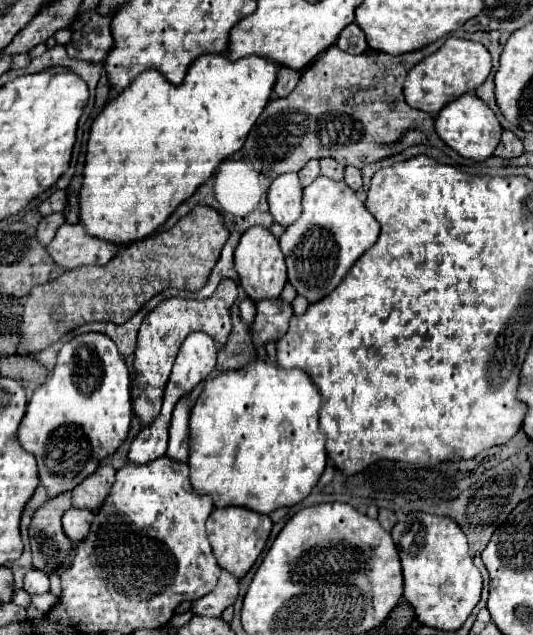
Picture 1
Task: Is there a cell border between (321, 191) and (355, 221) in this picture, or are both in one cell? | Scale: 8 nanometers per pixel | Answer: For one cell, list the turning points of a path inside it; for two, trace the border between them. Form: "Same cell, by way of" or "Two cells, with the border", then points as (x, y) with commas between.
Same cell, by way of (339, 217)

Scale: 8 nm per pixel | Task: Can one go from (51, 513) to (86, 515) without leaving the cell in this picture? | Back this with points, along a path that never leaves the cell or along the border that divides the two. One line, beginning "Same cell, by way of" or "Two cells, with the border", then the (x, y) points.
Two cells, with the border (73, 505), (63, 515), (61, 523), (62, 528), (66, 533), (66, 536), (68, 536), (68, 538), (72, 541), (72, 544), (74, 546)

